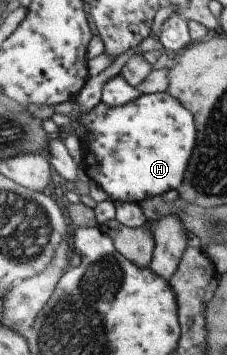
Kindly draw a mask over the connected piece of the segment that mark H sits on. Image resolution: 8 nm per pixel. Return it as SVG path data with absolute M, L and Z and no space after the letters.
M168 91L140 95L122 106L113 107L102 101L78 116L77 125L85 127L89 133L89 137L82 140L82 165L90 180L113 201L134 204L148 202L148 198L161 196L170 190L178 191L188 174L199 136L195 114Z

